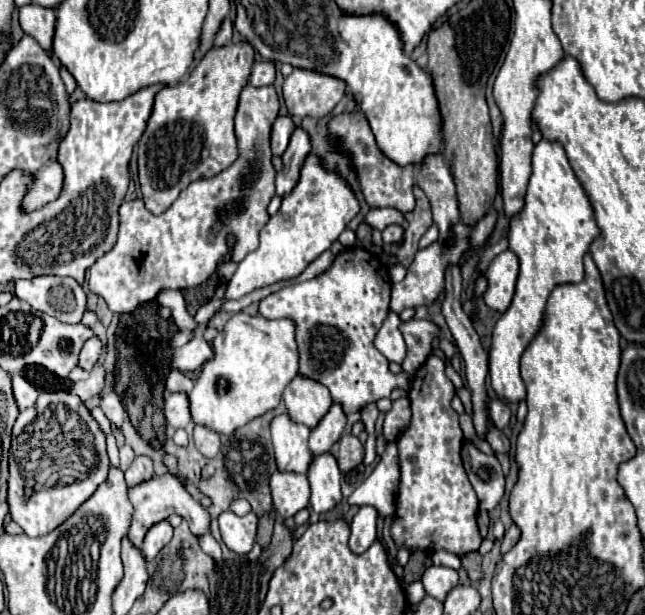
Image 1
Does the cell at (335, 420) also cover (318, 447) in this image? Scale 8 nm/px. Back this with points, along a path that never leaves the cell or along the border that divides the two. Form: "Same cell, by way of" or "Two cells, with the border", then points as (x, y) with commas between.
Same cell, by way of (320, 447)

